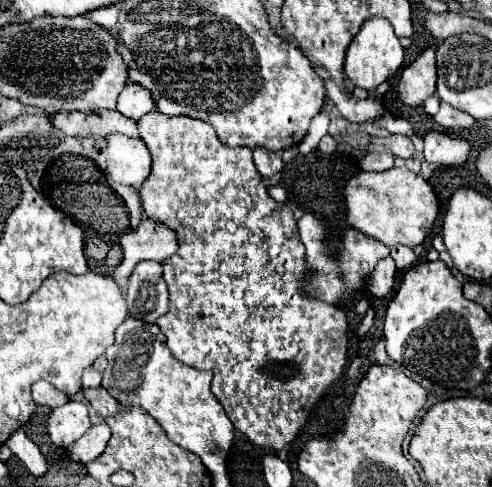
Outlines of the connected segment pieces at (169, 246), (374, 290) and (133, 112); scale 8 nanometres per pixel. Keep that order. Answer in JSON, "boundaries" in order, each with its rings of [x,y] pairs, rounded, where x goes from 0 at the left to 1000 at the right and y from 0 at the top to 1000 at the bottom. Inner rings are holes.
{"boundaries":[[[[291,450],[274,474],[246,483],[242,503],[250,511],[250,536],[226,561],[226,573],[254,602],[262,565],[270,561],[274,544],[299,532],[331,540],[360,515],[360,487],[348,470],[335,470],[335,462]]],[[[795,528],[774,532],[770,544],[762,548],[762,556],[754,556],[754,569],[746,573],[746,593],[750,593],[754,610],[758,614],[787,610],[803,585],[803,565],[807,565],[807,548],[803,548],[799,532]]],[[[258,170],[254,183],[242,191],[238,228],[270,248],[283,248],[295,232],[311,224],[315,224],[315,211],[307,207],[307,195],[299,191],[299,183],[291,183],[287,175]]]]}

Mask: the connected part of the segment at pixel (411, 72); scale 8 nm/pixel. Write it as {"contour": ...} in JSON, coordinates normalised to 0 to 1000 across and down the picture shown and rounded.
{"contour":[[[872,97],[815,146],[807,170],[811,203],[835,220],[860,216],[860,207],[884,191],[884,170],[888,170],[884,105]]]}

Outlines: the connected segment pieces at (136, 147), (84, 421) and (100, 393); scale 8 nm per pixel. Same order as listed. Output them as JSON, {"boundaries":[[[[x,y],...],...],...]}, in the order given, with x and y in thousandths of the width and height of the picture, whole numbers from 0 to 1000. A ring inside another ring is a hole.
{"boundaries":[[[[226,273],[217,277],[217,355],[226,359],[230,372],[254,376],[266,384],[283,384],[299,355],[307,355],[307,318],[299,314],[299,298],[291,298],[287,285],[266,285],[246,273]]],[[[140,823],[128,836],[112,836],[96,856],[96,889],[116,918],[140,918],[181,877],[185,864],[177,832],[161,823]]],[[[209,795],[169,799],[169,807],[173,807],[173,819],[189,832],[189,840],[197,840],[197,848],[205,848],[209,856],[217,856],[242,840],[242,823],[230,819]]]]}

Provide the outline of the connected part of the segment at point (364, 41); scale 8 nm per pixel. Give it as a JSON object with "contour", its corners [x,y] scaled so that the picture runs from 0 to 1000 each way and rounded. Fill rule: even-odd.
{"contour":[[[754,35],[746,39],[730,68],[717,76],[705,113],[701,113],[701,154],[726,175],[738,179],[746,187],[758,187],[766,175],[774,175],[778,166],[795,162],[815,138],[819,138],[819,97],[807,80],[807,72],[799,68],[799,55],[787,39],[778,35]]]}

